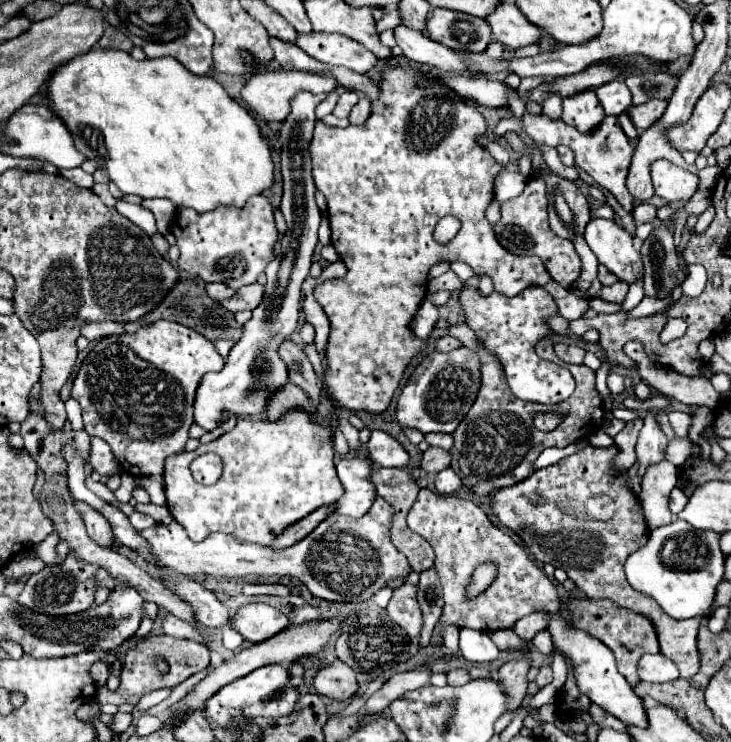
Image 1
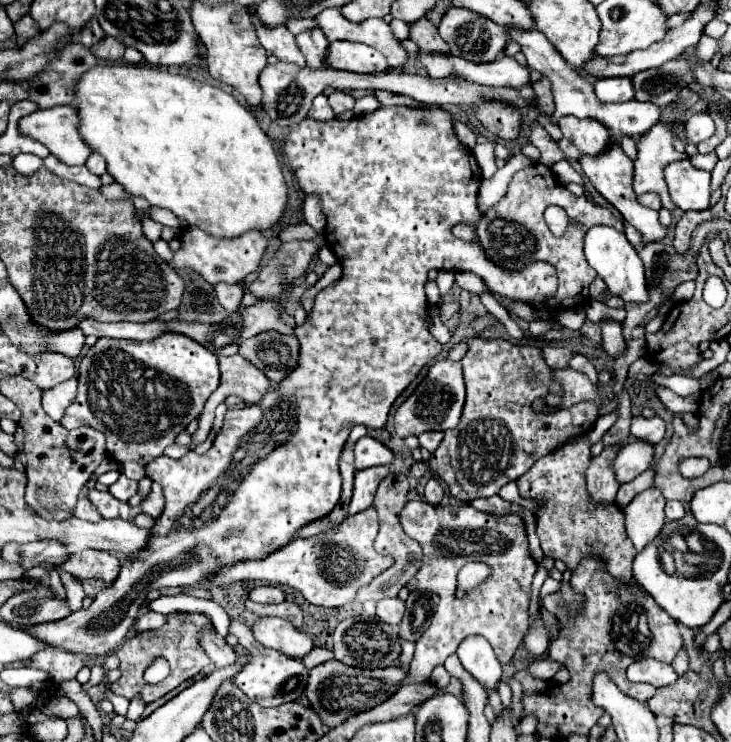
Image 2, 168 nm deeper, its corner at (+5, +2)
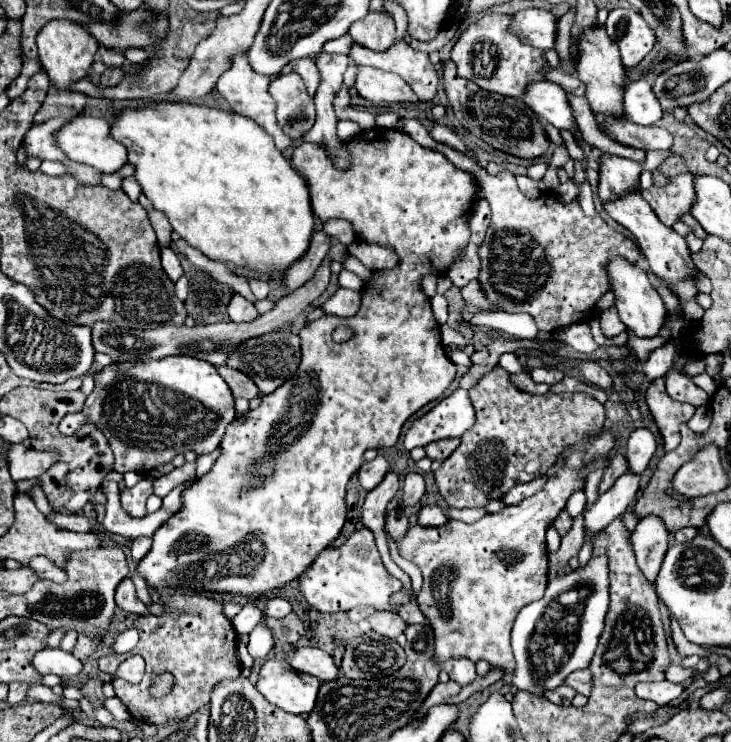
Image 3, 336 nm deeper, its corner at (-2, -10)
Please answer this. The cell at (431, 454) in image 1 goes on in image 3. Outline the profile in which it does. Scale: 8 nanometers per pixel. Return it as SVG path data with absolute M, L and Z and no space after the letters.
M411 472L405 476L403 480L403 498L401 498L401 506L415 506L425 494L425 480L421 474Z

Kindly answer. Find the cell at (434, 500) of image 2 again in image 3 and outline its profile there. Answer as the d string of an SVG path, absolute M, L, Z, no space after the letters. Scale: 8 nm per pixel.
M429 504L419 510L417 524L421 526L443 526L445 522L447 522L447 516L443 514L443 510L437 504Z

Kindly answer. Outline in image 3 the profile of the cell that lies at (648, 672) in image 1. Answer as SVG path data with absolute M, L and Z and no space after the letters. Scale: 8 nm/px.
M663 680L663 682L639 682L635 686L635 692L639 698L647 698L647 700L657 702L659 706L665 706L665 704L671 704L673 700L677 700L679 696L683 696L685 688L683 688L683 684Z

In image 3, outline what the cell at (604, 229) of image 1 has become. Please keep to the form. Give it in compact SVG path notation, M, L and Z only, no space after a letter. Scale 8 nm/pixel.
M615 256L611 258L607 264L605 264L605 270L607 270L607 276L611 280L611 292L615 294L615 308L619 310L619 318L621 322L635 332L635 336L641 336L641 338L651 338L651 336L657 336L659 328L663 326L665 322L665 316L667 316L667 310L665 310L665 304L661 300L661 296L655 292L653 284L649 282L649 276L643 268L631 264L627 258L621 258L621 256Z

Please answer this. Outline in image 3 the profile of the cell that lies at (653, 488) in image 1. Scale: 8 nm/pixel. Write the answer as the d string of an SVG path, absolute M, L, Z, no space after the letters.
M645 516L637 522L637 528L631 534L637 566L643 570L649 582L659 574L663 556L669 548L671 534L659 516Z

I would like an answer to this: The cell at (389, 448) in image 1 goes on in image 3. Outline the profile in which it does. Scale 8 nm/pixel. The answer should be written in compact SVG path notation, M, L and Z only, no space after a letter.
M375 456L371 462L363 462L359 468L359 484L369 492L383 480L383 476L389 472L389 462L383 456Z

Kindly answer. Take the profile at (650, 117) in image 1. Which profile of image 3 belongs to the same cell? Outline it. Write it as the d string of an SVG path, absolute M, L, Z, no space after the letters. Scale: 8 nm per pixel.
M607 120L601 130L611 136L615 142L641 150L669 150L673 144L673 136L661 126L639 126L631 124L631 120Z

